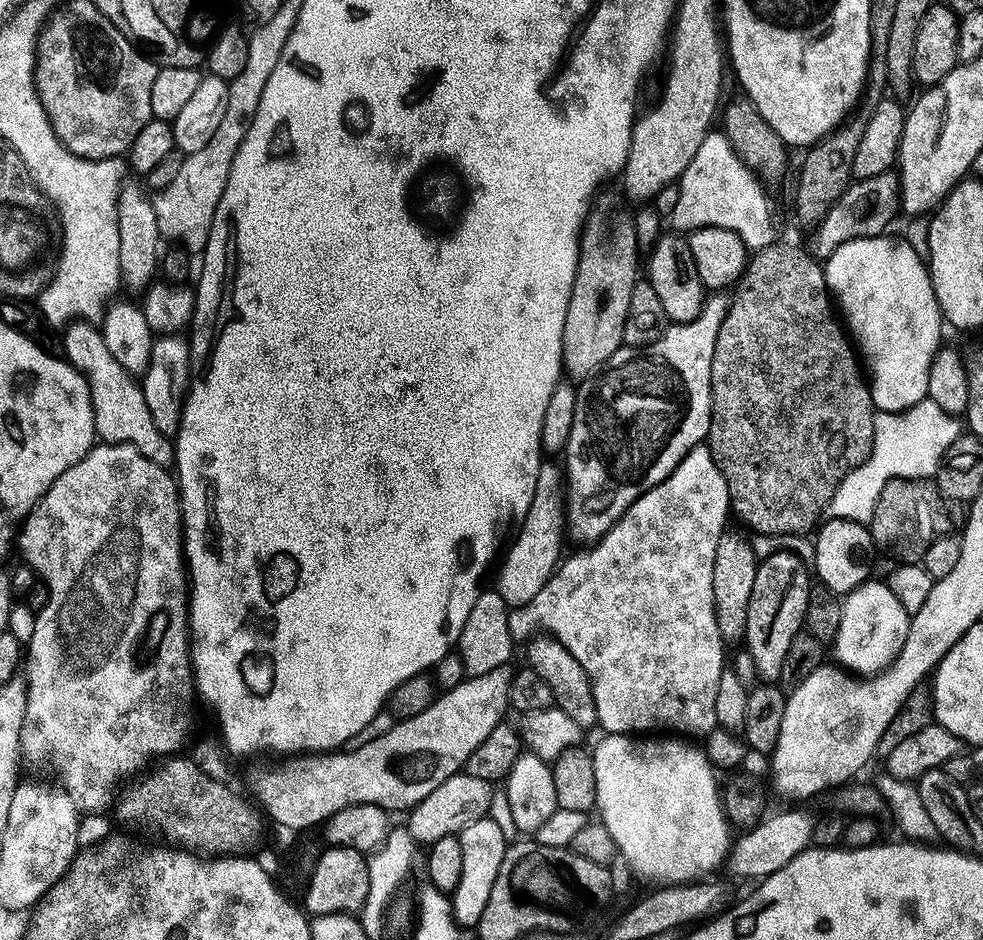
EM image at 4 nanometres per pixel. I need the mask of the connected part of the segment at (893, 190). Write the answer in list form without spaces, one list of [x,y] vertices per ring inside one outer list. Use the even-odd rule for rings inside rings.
[[[889,170],[874,178],[856,180],[849,183],[848,189],[832,203],[820,223],[811,229],[812,237],[806,241],[806,247],[817,260],[827,261],[832,252],[846,242],[887,233],[888,223],[900,211],[900,182],[895,171]]]

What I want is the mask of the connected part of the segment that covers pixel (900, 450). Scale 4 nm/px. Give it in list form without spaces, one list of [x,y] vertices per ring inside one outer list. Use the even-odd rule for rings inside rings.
[[[930,399],[919,400],[904,412],[876,412],[872,452],[838,486],[826,509],[832,518],[871,518],[882,486],[891,480],[935,477],[946,450],[962,435],[962,424]]]

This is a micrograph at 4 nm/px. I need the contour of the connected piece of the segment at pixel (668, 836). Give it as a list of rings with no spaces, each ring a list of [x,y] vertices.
[[[604,734],[601,735],[601,740],[597,742],[596,748],[593,747],[591,749],[592,761],[594,762],[594,782],[596,783],[596,807],[595,811],[597,813],[600,812],[600,816],[598,816],[599,823],[604,824],[606,826],[606,830],[610,830],[610,838],[614,838],[614,842],[616,843],[616,850],[619,856],[619,859],[622,861],[625,860],[628,863],[628,868],[633,872],[634,875],[637,876],[640,880],[645,880],[646,883],[652,884],[648,886],[669,886],[669,885],[677,885],[677,884],[687,884],[689,882],[699,881],[701,878],[708,878],[713,875],[712,872],[716,867],[723,865],[725,863],[726,857],[730,851],[730,836],[728,840],[728,832],[730,833],[730,825],[724,815],[724,806],[722,803],[722,792],[718,787],[718,780],[716,784],[716,776],[717,773],[714,771],[712,764],[708,760],[707,751],[703,747],[695,748],[695,743],[689,742],[684,738],[672,738],[676,740],[656,740],[660,738],[637,738],[632,734]]]

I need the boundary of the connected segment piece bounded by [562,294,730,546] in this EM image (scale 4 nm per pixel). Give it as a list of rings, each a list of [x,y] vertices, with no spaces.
[[[724,294],[709,295],[704,301],[703,308],[701,308],[699,314],[694,319],[687,320],[684,324],[669,323],[663,334],[654,343],[646,344],[643,348],[621,346],[617,352],[610,354],[608,361],[602,367],[597,368],[593,376],[588,376],[586,379],[579,381],[578,387],[575,389],[574,426],[570,426],[570,438],[566,442],[562,453],[562,459],[564,459],[562,472],[566,477],[566,532],[567,535],[569,532],[580,543],[577,545],[584,546],[605,536],[620,521],[622,513],[643,492],[649,492],[654,486],[662,483],[680,465],[682,458],[686,458],[686,454],[691,448],[707,441],[708,431],[710,430],[710,414],[712,413],[712,379],[710,378],[710,370],[712,369],[712,359],[714,358],[714,342],[722,324],[722,318],[728,313],[730,303],[729,297],[722,295]]]

